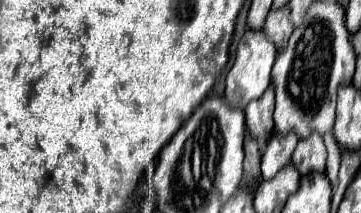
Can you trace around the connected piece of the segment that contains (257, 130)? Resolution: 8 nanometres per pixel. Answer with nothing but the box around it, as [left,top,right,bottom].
[246,85,274,139]

